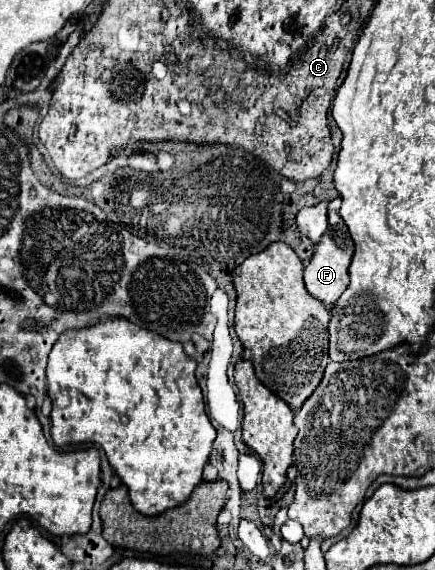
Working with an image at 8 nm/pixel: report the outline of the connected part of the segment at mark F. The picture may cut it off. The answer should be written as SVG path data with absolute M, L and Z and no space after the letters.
M336 210L328 212L328 220L330 220L330 226L324 232L322 240L316 244L312 260L304 268L304 284L306 284L306 290L314 298L324 302L326 306L332 306L332 304L336 304L336 300L342 296L342 292L350 284L350 280L348 280L348 266L350 266L350 260L352 260L354 242L352 242L350 234L348 234L348 228L346 228L344 220L340 218L340 214Z

